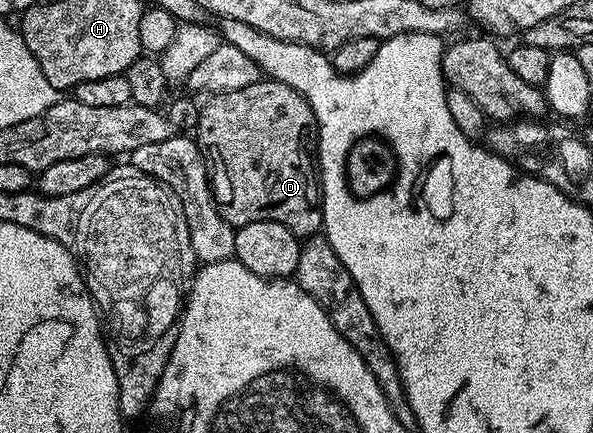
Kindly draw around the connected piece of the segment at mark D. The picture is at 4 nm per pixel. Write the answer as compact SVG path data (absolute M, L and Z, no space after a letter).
M260 78L256 83L244 86L240 90L231 92L220 92L209 97L207 104L201 105L202 113L198 119L196 129L196 139L198 147L202 149L210 169L210 186L214 190L214 201L220 210L220 214L229 224L233 224L235 229L244 227L248 222L260 222L261 220L271 220L280 222L292 230L300 238L314 236L323 231L322 227L322 201L320 199L320 176L316 171L316 156L312 151L312 137L316 132L314 123L314 111L312 106L307 102L305 96L301 96L295 88L282 84L278 80Z

